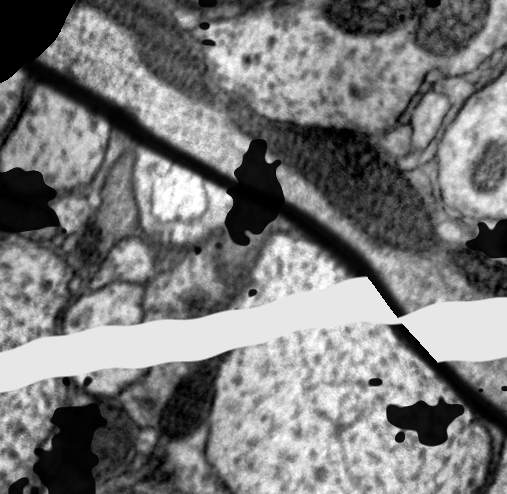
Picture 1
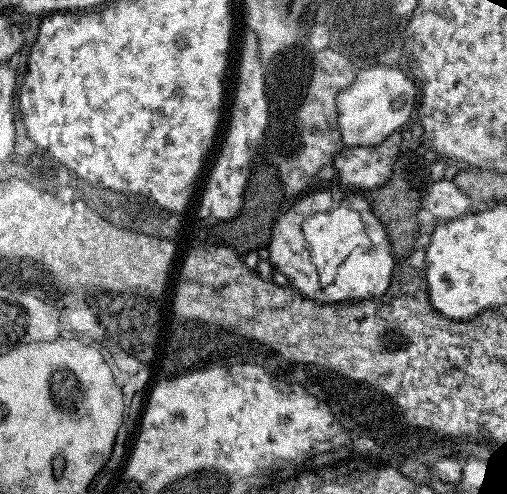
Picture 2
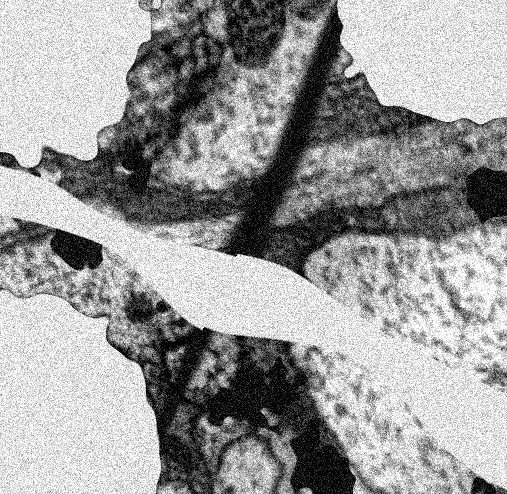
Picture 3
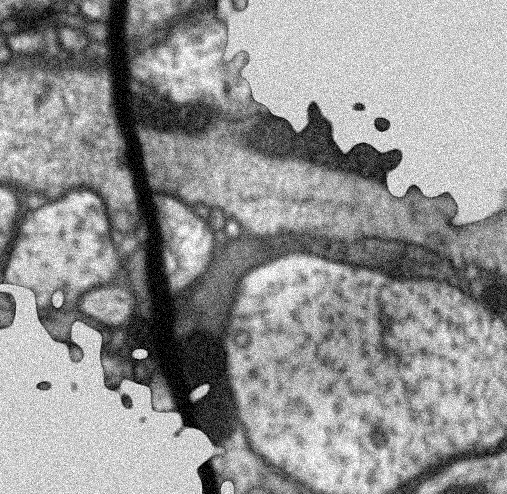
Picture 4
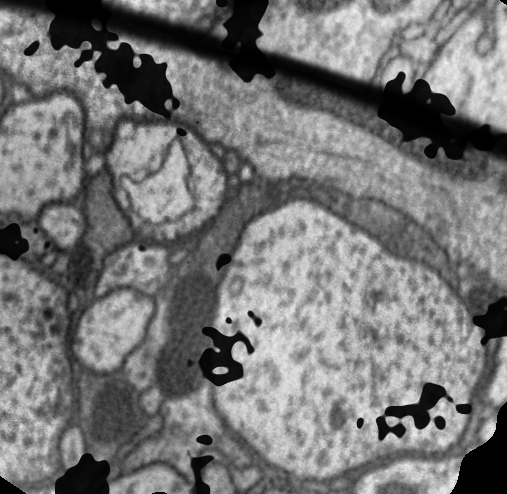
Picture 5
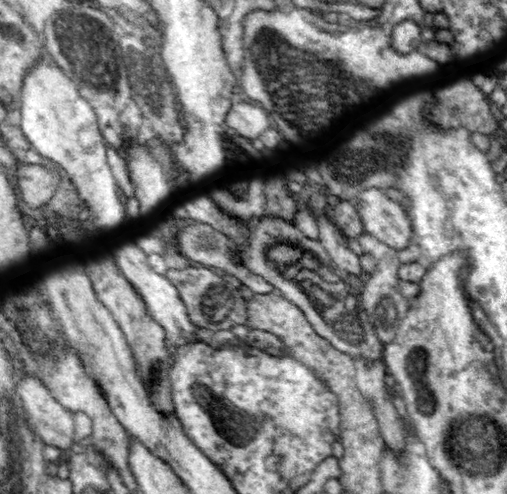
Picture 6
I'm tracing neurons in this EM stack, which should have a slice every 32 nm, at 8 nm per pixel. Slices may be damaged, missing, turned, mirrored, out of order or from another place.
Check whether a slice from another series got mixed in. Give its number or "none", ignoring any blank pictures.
6

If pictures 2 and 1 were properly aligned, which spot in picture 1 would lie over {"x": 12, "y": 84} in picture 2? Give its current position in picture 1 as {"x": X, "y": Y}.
{"x": 486, "y": 491}

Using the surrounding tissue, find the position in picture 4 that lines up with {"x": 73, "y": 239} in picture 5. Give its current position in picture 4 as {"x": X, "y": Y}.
{"x": 126, "y": 315}

